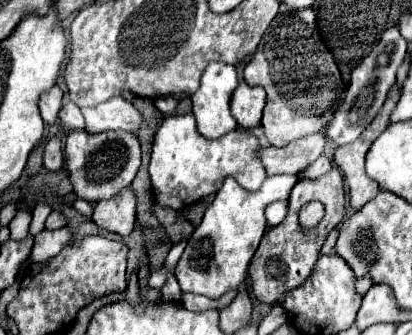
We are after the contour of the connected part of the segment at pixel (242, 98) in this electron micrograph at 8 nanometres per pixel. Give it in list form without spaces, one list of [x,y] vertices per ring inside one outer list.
[[[240,81],[236,91],[232,93],[232,115],[242,129],[254,129],[260,125],[262,109],[266,103],[266,91],[262,87],[250,87],[248,83]]]

